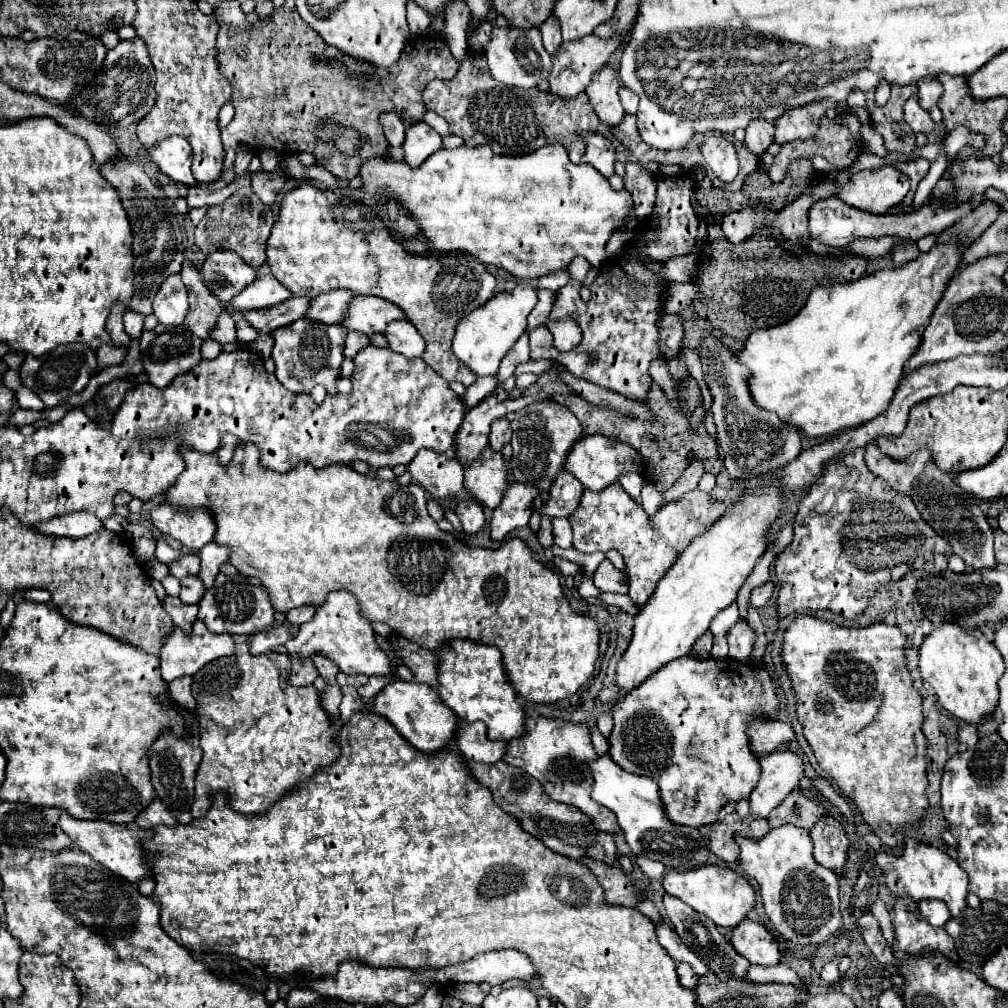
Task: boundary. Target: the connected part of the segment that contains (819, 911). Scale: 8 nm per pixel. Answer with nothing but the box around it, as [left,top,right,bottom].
[735,824,843,946]

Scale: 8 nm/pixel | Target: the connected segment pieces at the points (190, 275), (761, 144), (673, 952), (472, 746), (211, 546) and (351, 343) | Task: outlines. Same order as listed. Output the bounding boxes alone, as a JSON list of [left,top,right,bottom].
[[181,260,223,340],[745,120,773,156],[657,924,709,976],[455,720,505,764],[199,542,231,588],[345,332,371,358]]

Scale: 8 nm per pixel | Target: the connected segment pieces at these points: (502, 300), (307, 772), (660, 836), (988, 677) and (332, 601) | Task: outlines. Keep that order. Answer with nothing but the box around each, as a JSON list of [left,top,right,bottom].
[[453,284,537,376],[191,642,341,818],[589,754,711,870],[919,622,1005,724],[285,592,393,676]]

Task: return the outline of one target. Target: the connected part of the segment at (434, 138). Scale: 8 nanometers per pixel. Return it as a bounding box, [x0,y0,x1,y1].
[403,122,443,166]

